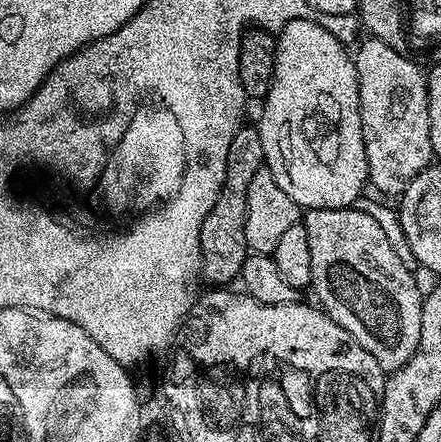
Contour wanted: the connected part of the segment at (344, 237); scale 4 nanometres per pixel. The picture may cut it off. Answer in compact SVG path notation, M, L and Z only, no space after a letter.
M354 205L341 209L310 209L301 222L309 237L309 258L313 261L310 290L319 298L318 306L375 358L384 373L401 369L411 360L421 341L421 309L425 295L422 290L419 292L419 283L411 276L412 268L406 267L393 253L381 225Z

